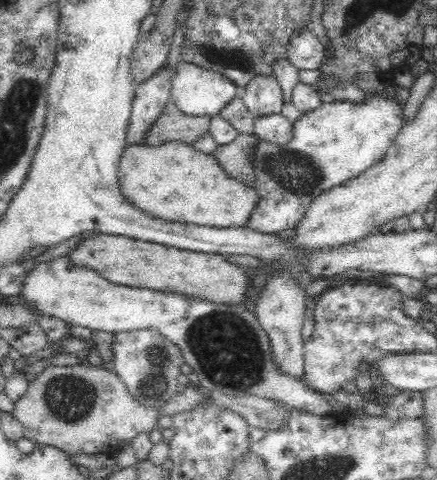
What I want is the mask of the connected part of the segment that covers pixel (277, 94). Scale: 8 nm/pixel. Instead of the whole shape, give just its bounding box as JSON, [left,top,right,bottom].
[242,75,283,118]

